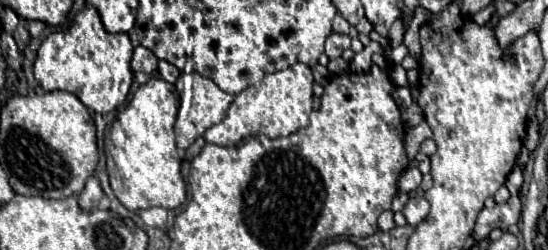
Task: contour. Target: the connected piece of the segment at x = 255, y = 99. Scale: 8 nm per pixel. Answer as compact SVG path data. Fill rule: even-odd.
M294 63L284 71L266 75L260 87L248 87L234 97L228 115L204 133L206 143L232 147L252 135L264 133L266 137L276 139L296 133L298 129L308 125L308 117L312 113L312 85L312 71L304 63Z

